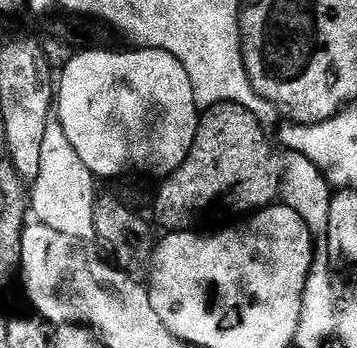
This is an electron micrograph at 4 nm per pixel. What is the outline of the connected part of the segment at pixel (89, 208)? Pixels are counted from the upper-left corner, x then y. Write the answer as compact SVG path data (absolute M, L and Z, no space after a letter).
M48 123L43 146L45 151L40 156L40 172L29 188L29 204L33 209L34 219L61 234L80 238L94 237L97 189L91 172L73 150L69 138L65 138L59 123Z

